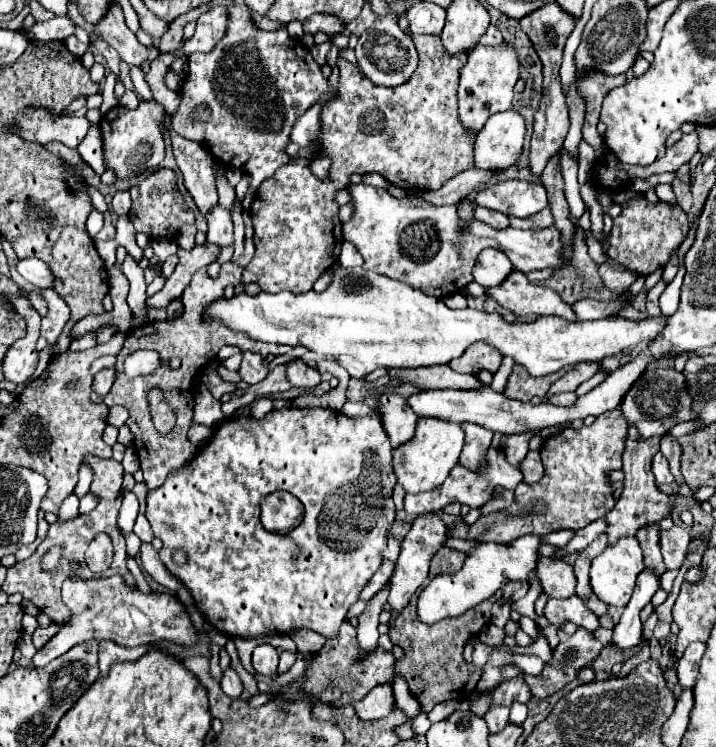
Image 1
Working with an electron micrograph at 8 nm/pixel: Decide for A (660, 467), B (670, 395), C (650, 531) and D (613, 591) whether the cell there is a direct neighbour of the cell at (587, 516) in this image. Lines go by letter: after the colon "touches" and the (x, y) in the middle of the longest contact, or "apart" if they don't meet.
A: apart
B: touches (623, 416)
C: apart
D: apart

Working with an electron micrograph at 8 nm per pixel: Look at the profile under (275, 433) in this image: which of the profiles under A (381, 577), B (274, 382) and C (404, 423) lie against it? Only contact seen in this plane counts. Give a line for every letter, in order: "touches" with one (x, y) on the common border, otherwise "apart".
A: touches (369, 580)
B: apart
C: touches (385, 428)

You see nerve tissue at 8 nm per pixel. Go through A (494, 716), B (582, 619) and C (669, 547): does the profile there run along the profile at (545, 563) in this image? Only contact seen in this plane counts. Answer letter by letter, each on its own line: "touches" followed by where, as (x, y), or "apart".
A: apart
B: touches (562, 597)
C: apart

